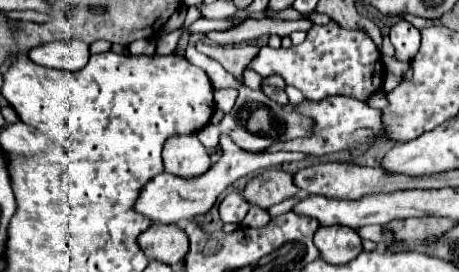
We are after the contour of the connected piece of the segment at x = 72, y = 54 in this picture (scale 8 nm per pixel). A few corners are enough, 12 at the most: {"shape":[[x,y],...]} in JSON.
{"shape":[[49,42],[27,56],[45,68],[79,72],[89,60],[85,42]]}

